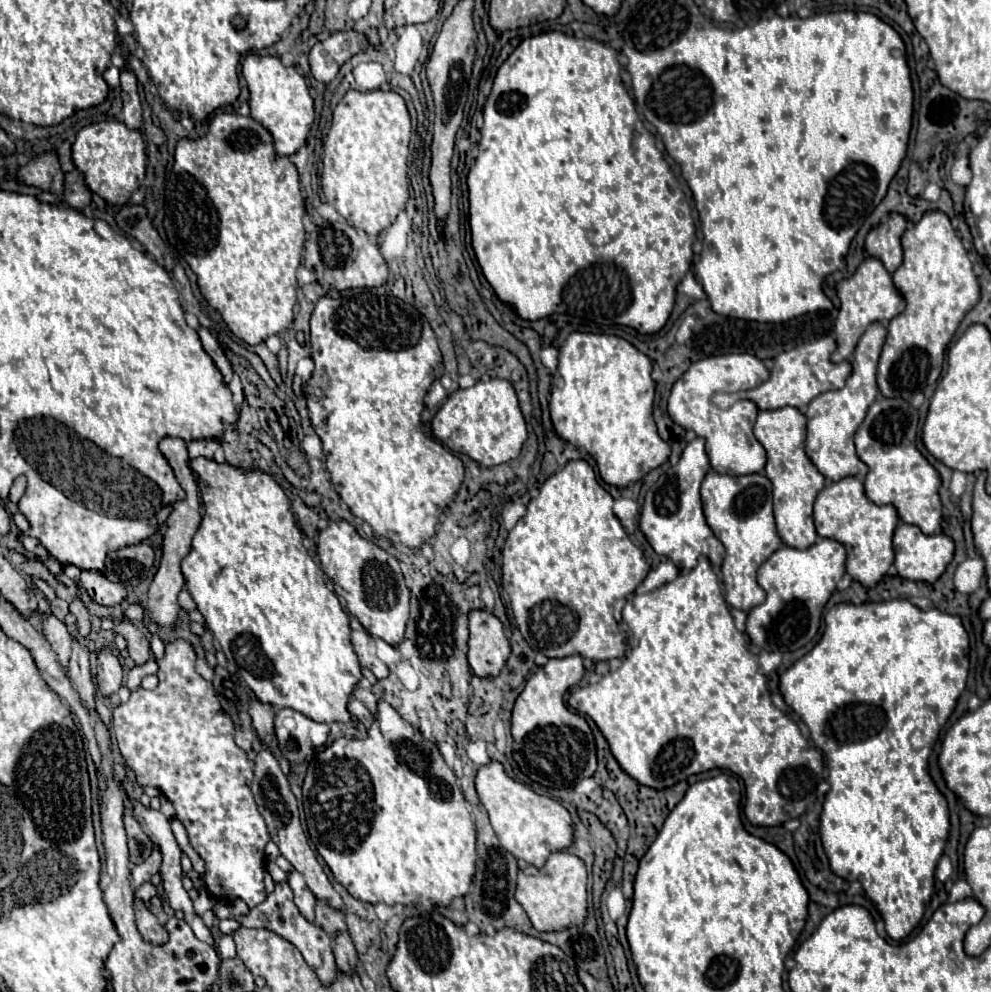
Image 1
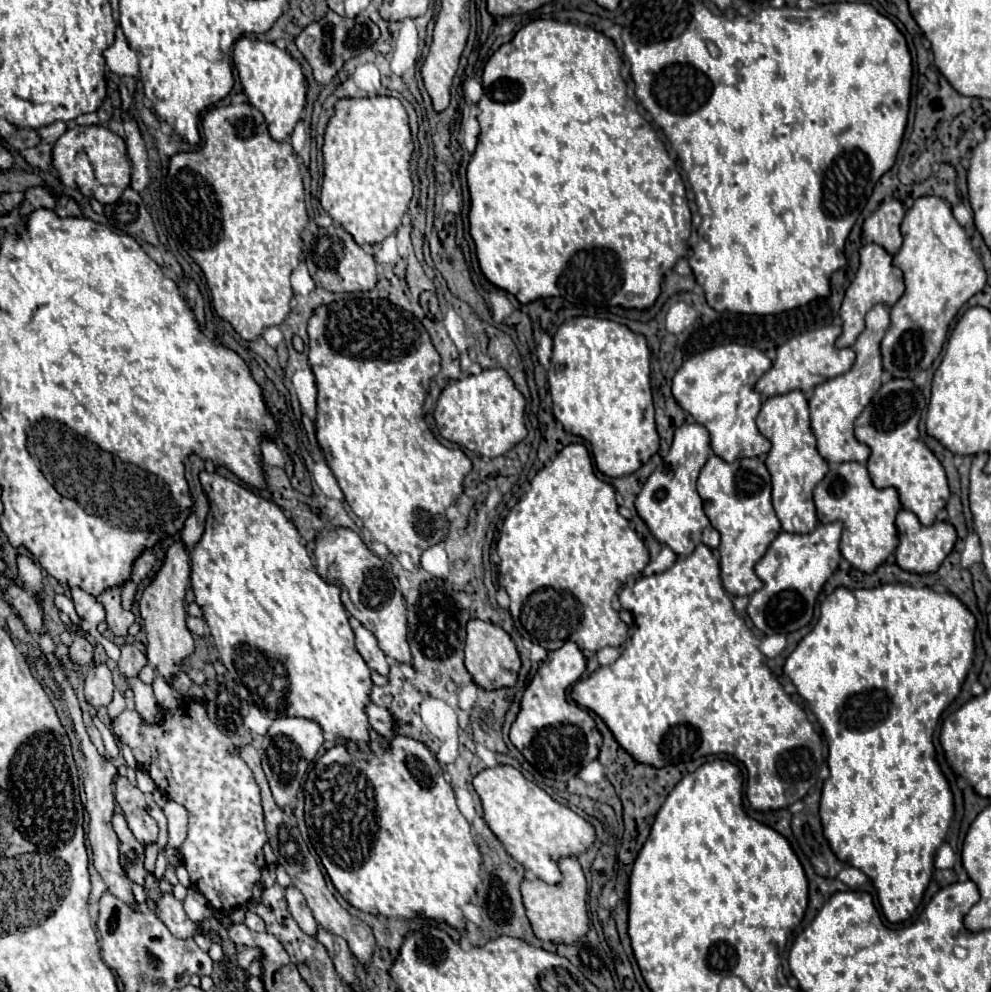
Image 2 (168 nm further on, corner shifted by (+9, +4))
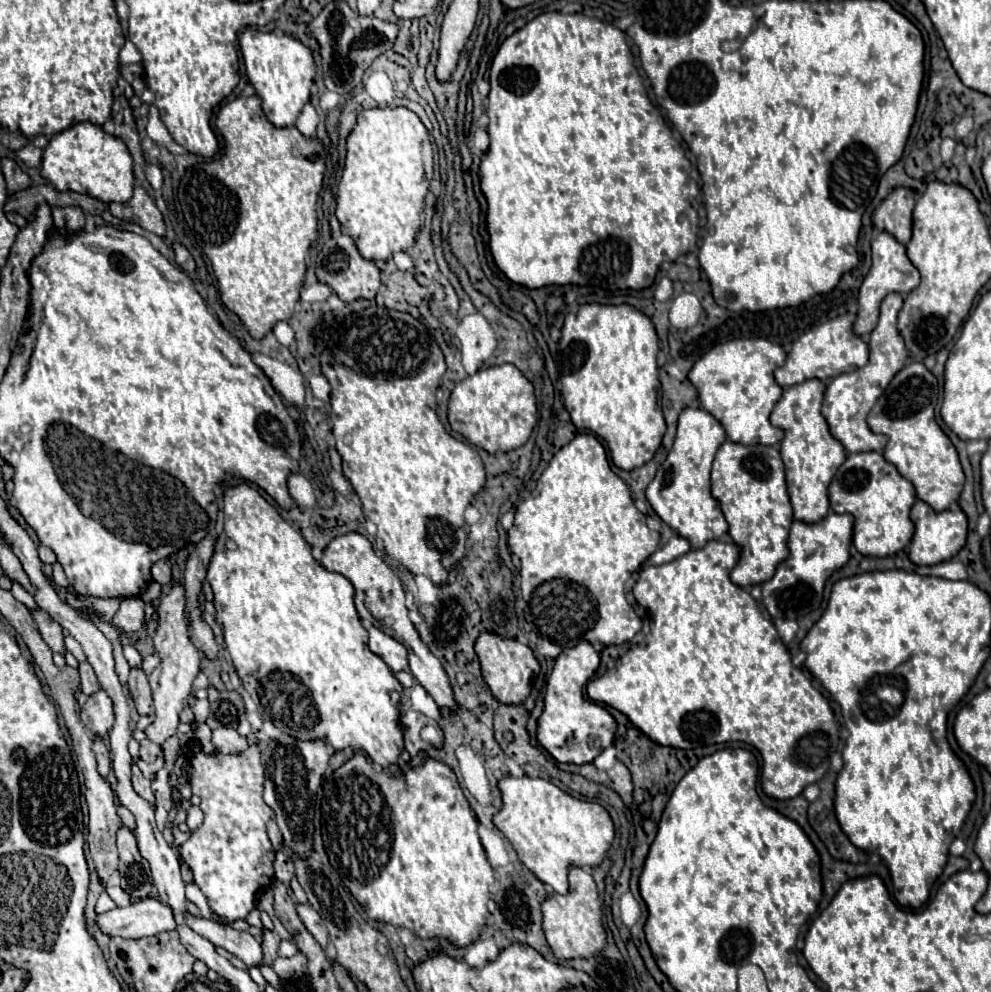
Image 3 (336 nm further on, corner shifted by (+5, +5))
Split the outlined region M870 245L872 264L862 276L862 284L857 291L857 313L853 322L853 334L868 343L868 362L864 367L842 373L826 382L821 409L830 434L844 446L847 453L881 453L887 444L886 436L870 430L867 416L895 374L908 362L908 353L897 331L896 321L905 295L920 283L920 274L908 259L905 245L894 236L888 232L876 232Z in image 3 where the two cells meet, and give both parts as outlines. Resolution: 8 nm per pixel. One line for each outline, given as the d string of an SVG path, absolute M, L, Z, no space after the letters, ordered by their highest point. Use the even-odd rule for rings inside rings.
M876 232L870 245L872 264L869 271L862 276L862 284L857 291L857 313L855 322L853 322L853 334L865 340L869 339L869 334L878 322L879 310L884 297L891 293L898 293L905 297L920 283L920 274L908 259L905 245L900 244L894 236L888 232Z
M891 293L882 300L879 318L867 339L868 362L864 367L832 377L826 382L821 414L828 424L830 434L838 440L847 453L883 452L886 436L874 434L868 427L867 416L880 395L886 390L895 374L908 362L904 340L897 331L897 316L902 309L904 297Z

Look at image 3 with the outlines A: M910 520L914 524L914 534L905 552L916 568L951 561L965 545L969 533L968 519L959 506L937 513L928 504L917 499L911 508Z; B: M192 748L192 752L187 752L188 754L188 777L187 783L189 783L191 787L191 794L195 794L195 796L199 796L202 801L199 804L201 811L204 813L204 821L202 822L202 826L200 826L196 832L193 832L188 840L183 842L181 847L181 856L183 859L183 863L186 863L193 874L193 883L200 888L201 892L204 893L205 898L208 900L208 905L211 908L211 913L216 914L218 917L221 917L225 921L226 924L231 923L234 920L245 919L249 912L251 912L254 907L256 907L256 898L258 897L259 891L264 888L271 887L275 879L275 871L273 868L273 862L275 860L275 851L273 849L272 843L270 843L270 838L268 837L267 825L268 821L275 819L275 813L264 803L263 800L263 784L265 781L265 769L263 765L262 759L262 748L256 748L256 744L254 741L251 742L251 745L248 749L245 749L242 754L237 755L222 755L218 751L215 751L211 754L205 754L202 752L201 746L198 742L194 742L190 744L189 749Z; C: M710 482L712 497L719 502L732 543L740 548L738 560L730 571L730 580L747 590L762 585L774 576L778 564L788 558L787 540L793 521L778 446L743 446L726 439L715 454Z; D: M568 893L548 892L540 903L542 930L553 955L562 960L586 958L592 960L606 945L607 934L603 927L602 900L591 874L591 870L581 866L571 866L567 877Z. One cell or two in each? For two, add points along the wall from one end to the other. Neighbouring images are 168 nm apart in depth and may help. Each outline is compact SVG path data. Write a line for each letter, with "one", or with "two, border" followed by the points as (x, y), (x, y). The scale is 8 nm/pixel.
A: one
B: one
C: one
D: one

